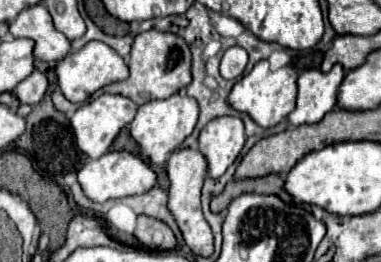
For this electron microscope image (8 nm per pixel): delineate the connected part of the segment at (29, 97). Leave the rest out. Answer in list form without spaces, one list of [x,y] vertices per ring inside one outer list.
[[[34,70],[26,80],[22,80],[16,86],[16,94],[18,94],[18,98],[20,98],[22,104],[36,106],[38,102],[42,102],[48,86],[50,86],[50,82],[48,82],[46,74],[42,74],[40,70]]]

